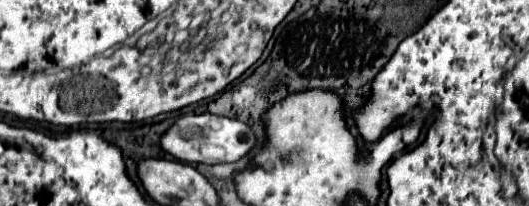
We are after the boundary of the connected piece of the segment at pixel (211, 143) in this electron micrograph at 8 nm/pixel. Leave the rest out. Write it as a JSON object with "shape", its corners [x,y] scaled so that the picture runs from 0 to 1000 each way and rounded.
{"shape":[[[399,549],[350,558],[304,665],[304,714],[327,762],[353,791],[391,791],[391,801],[444,791],[456,762],[463,762],[482,704],[486,704],[486,665],[467,597],[452,578],[410,568]]]}

